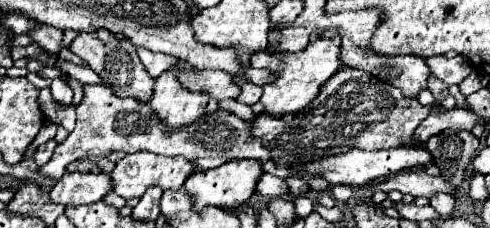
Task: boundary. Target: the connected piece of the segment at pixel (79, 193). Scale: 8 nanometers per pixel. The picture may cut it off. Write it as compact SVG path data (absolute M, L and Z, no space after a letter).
M70 173L54 185L50 197L60 205L88 205L102 201L112 191L112 185L110 175L104 173Z

